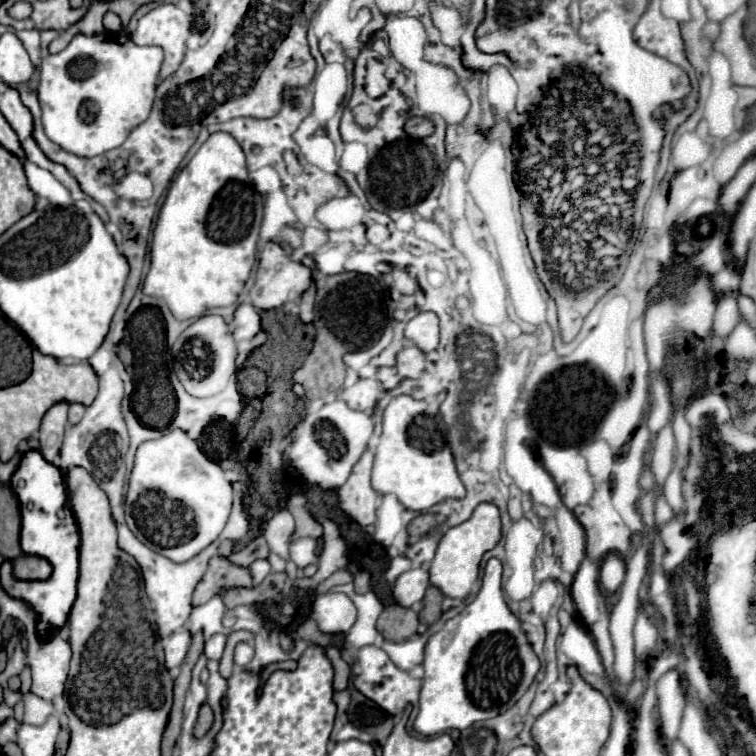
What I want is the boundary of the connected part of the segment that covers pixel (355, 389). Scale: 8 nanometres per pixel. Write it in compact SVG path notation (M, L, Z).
M359 380L355 386L343 390L339 394L339 398L343 398L349 408L355 410L371 410L377 404L381 390L379 390L379 382L377 380Z

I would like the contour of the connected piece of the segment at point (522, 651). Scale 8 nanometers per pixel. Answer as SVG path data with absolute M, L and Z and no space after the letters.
M491 558L483 570L483 586L475 600L465 606L463 612L449 618L443 628L433 634L425 646L425 660L423 660L425 676L421 686L421 700L419 700L419 714L413 722L413 728L423 736L443 734L445 730L457 728L465 730L471 724L487 718L495 718L497 714L507 712L515 706L515 702L525 694L531 686L535 674L539 672L539 658L535 656L531 644L521 630L521 622L511 614L503 590L501 590L501 562Z

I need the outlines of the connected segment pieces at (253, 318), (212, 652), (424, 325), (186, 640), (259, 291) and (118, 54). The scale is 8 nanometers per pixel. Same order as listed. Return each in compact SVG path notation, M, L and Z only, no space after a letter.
M239 304L235 310L235 318L231 322L231 332L235 340L251 340L259 330L259 314L251 304Z
M213 634L207 642L205 642L205 648L203 648L203 654L211 660L219 660L223 656L223 650L225 650L225 644L227 644L227 636L225 634Z
M419 312L405 326L405 338L411 340L421 352L431 352L439 344L439 320L433 312Z
M179 630L179 632L171 634L169 638L165 638L163 648L165 648L165 668L167 670L181 666L181 662L185 660L185 654L189 650L189 644L191 644L191 634L187 630Z
M267 242L263 246L259 258L261 260L259 260L259 270L257 270L257 280L255 280L255 286L251 288L251 302L253 302L255 308L261 308L261 310L279 308L287 302L297 300L309 288L311 270L305 268L303 264L299 264L299 262L291 262L289 254L283 246Z
M105 32L105 36L79 34L59 54L47 54L39 68L39 104L43 110L43 128L49 140L63 150L79 156L93 158L121 146L129 132L147 120L153 98L155 82L163 62L163 50L159 46L137 46L125 32Z

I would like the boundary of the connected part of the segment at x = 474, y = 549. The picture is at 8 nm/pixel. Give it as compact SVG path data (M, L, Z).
M479 504L469 520L449 528L435 550L435 558L429 568L429 580L449 598L465 598L471 592L473 582L479 578L481 556L501 540L501 518L495 504Z

